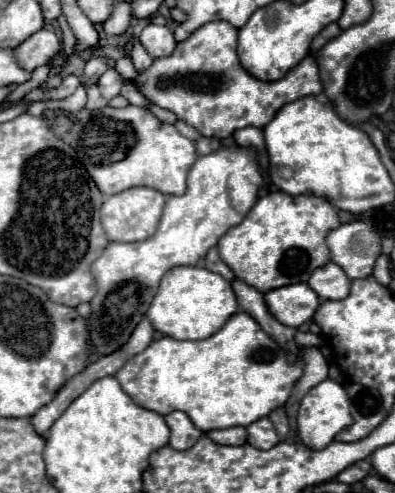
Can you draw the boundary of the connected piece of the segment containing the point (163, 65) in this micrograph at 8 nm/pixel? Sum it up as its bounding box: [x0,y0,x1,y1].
[138,21,322,139]

